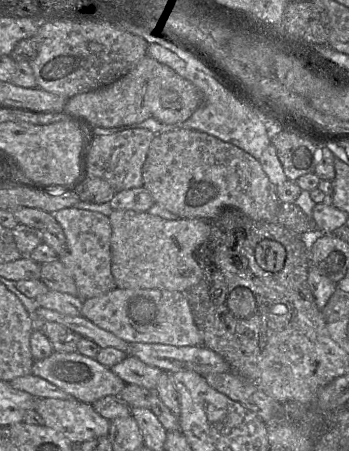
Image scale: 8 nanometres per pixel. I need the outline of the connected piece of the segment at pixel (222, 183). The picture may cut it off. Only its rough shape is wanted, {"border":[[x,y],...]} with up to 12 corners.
{"border":[[205,132],[155,134],[143,187],[180,218],[277,221],[260,161]]}

